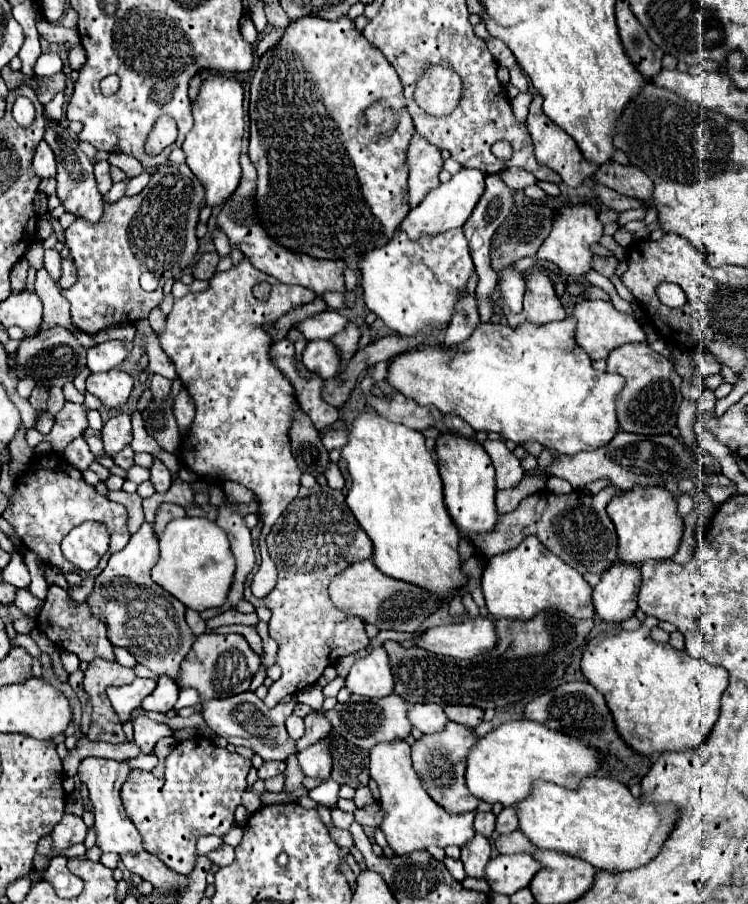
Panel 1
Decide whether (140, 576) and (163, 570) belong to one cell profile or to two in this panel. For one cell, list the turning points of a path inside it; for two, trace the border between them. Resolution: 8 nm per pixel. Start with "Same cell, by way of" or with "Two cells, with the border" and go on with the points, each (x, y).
Two cells, with the border (159, 538), (159, 557), (151, 570), (152, 579), (187, 608)

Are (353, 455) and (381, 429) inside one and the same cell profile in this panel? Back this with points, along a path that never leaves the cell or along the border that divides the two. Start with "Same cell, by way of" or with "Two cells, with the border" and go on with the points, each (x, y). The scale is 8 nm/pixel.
Same cell, by way of (372, 449)

